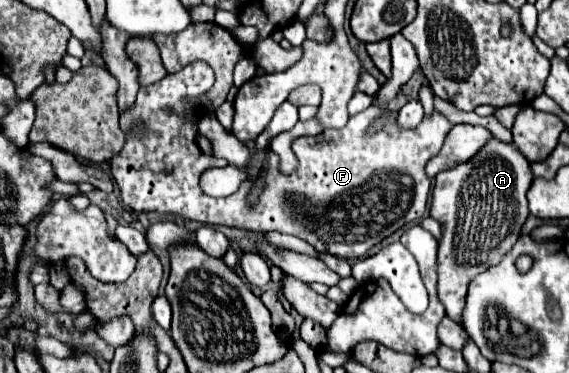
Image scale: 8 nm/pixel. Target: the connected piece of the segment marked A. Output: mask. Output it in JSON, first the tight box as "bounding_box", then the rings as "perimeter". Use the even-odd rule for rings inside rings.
{"bounding_box":[429,141,533,325],"perimeter":[[[501,141],[487,143],[471,161],[435,177],[429,215],[437,219],[443,229],[443,239],[439,239],[437,249],[437,291],[447,309],[447,317],[455,323],[463,325],[459,313],[463,313],[471,279],[491,265],[499,265],[519,239],[521,227],[529,215],[525,193],[531,181],[533,175],[527,159],[519,149]]]}

